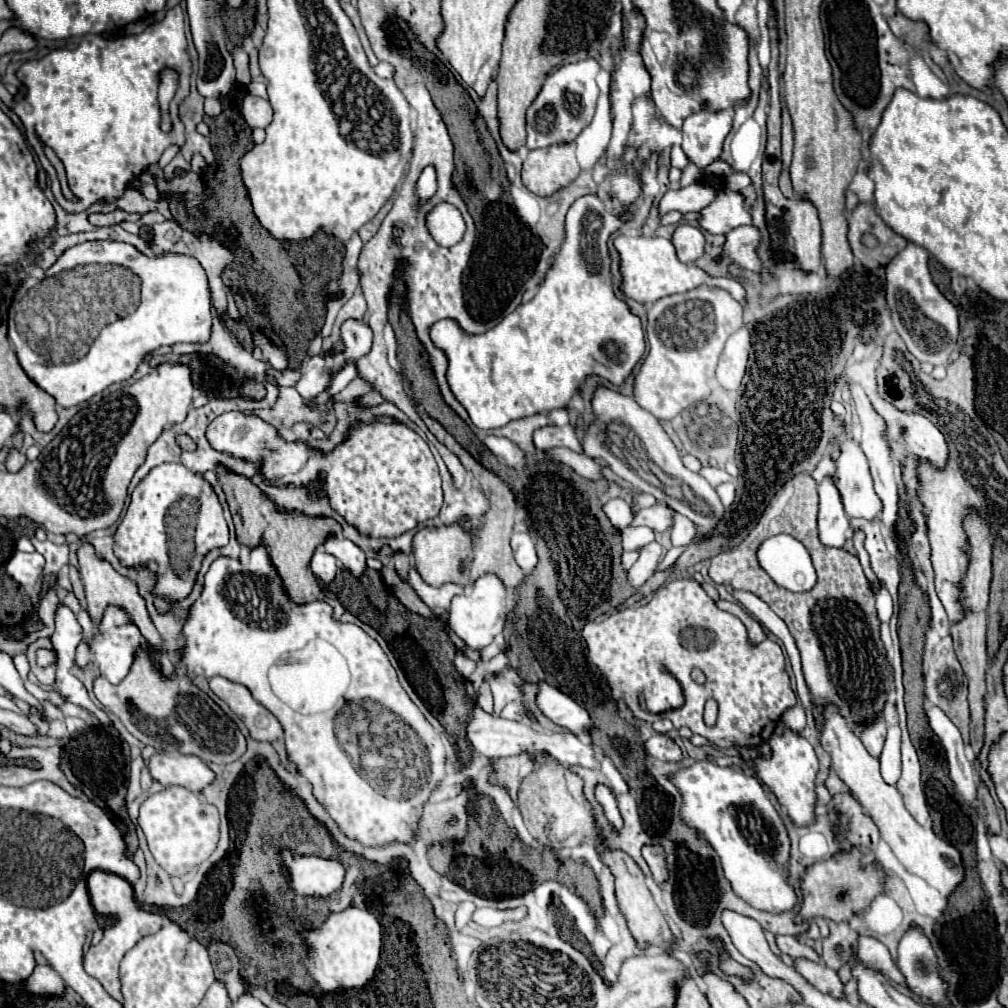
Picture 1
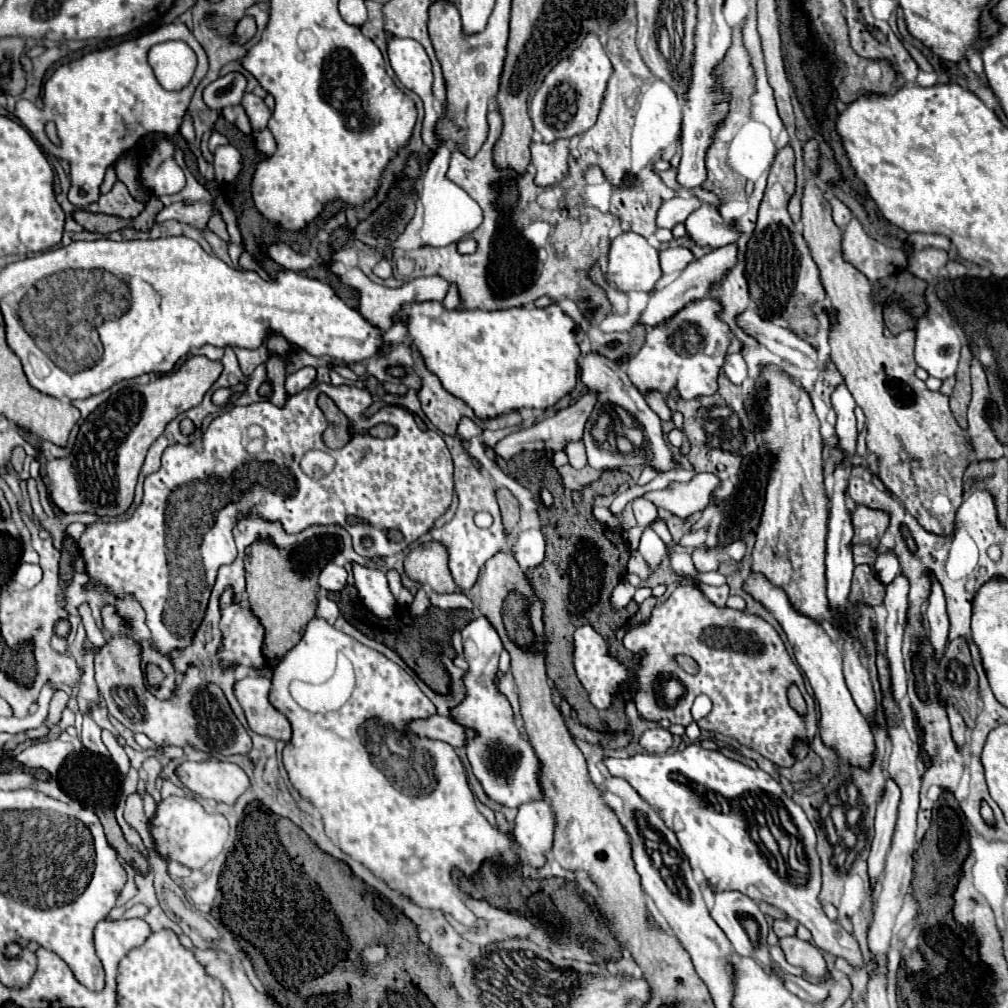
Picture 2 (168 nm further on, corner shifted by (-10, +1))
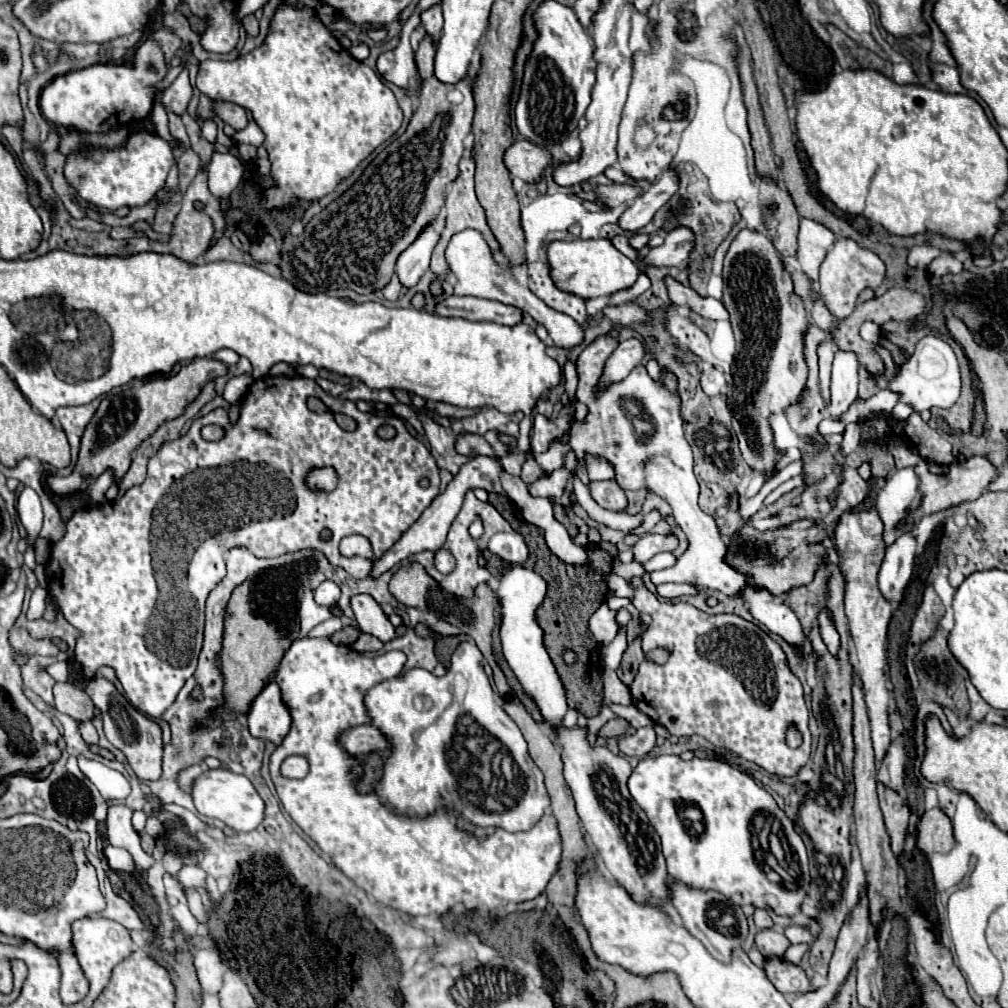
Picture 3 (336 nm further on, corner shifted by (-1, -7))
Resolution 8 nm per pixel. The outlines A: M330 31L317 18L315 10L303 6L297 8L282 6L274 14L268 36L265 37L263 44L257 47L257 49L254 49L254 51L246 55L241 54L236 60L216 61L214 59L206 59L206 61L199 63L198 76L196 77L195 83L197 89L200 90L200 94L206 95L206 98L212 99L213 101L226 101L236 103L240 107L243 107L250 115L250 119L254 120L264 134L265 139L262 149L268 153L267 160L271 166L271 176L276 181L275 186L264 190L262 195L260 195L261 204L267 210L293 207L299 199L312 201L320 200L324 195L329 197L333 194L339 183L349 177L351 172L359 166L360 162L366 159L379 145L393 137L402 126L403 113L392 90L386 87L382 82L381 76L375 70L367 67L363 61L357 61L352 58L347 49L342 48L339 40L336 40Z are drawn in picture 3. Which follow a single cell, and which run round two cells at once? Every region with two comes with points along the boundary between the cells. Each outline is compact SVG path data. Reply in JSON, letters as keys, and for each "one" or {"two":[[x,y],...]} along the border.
{"A":"one"}

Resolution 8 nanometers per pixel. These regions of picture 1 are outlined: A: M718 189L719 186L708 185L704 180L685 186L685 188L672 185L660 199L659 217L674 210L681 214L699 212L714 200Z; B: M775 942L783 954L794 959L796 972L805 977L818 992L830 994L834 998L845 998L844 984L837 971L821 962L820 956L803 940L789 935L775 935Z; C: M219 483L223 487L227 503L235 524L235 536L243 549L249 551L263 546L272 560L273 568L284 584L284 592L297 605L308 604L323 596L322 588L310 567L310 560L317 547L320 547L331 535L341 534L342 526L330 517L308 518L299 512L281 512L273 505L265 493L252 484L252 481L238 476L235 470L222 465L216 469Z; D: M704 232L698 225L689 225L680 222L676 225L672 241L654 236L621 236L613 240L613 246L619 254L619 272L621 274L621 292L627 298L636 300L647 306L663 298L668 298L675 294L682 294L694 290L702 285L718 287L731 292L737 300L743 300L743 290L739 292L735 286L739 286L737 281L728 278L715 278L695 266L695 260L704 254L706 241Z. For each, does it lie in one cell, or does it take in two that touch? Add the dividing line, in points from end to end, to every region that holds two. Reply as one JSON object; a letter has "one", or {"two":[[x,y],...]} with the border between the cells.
{"A":"one","B":{"two":[[793,958],[806,957],[814,961],[820,961]]},"C":"one","D":{"two":[[672,241],[676,256],[684,262],[693,263]]}}

